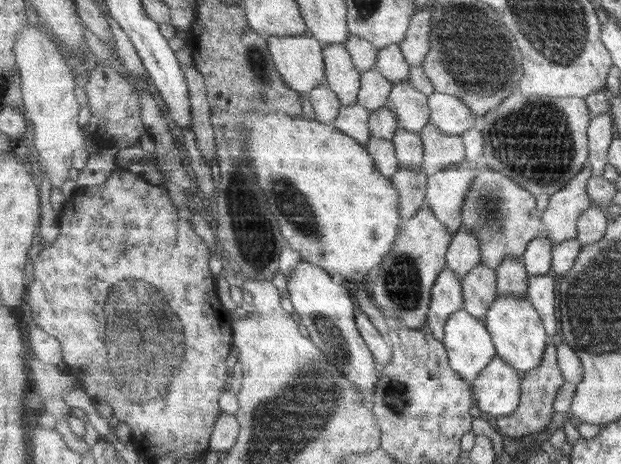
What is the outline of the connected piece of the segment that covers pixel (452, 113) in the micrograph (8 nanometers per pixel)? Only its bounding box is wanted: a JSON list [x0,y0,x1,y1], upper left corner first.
[429,92,478,135]

